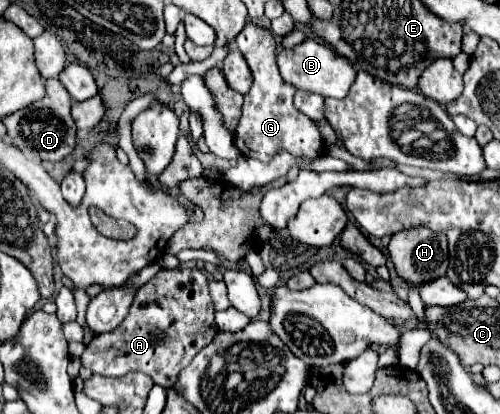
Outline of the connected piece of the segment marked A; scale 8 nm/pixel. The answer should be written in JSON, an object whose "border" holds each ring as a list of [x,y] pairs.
{"border":[[[197,268],[159,270],[137,290],[127,318],[113,332],[99,334],[85,346],[79,358],[81,366],[101,376],[123,376],[139,370],[149,374],[155,384],[169,388],[193,356],[217,334],[207,282],[207,272]]]}

